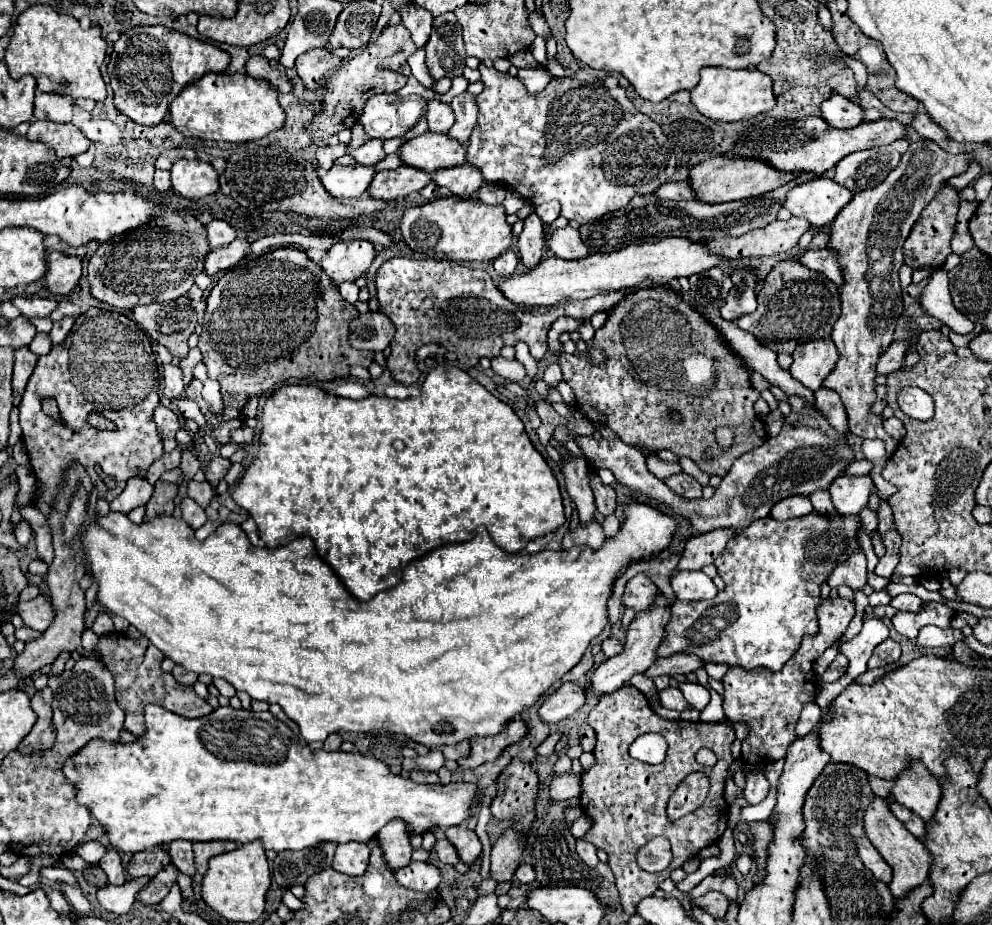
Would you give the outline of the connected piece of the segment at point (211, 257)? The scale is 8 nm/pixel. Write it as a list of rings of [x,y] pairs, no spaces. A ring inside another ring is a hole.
[[[234,239],[230,245],[226,247],[218,247],[218,249],[212,249],[206,257],[206,265],[204,265],[204,271],[208,275],[216,275],[220,271],[228,271],[232,267],[236,267],[240,263],[240,259],[248,253],[250,249],[250,241],[248,239]]]

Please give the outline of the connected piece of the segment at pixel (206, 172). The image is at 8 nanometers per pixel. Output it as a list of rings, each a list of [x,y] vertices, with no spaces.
[[[178,159],[172,169],[172,187],[186,199],[202,199],[220,189],[218,183],[218,173],[216,169],[200,159],[188,161],[188,159]]]

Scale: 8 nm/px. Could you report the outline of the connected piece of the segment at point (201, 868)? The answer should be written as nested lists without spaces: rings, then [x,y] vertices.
[[[210,841],[210,843],[194,843],[194,863],[196,863],[196,871],[198,873],[206,873],[208,871],[208,857],[214,857],[214,855],[220,855],[220,853],[226,853],[230,849],[236,849],[236,843],[230,843],[230,841]]]

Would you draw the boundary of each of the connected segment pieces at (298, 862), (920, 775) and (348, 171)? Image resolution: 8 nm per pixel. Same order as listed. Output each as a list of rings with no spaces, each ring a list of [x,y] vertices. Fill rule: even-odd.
[[[322,841],[300,851],[282,851],[272,865],[272,877],[280,887],[304,885],[304,881],[320,869],[332,867],[332,857],[338,843]]]
[[[920,763],[912,765],[908,771],[904,771],[902,777],[896,779],[894,799],[922,817],[924,823],[932,821],[932,813],[936,813],[940,797],[940,783]]]
[[[334,165],[322,177],[322,185],[326,187],[326,191],[330,195],[340,197],[340,199],[362,197],[368,191],[374,173],[376,173],[376,169],[368,167],[368,165],[354,165],[354,167]]]

